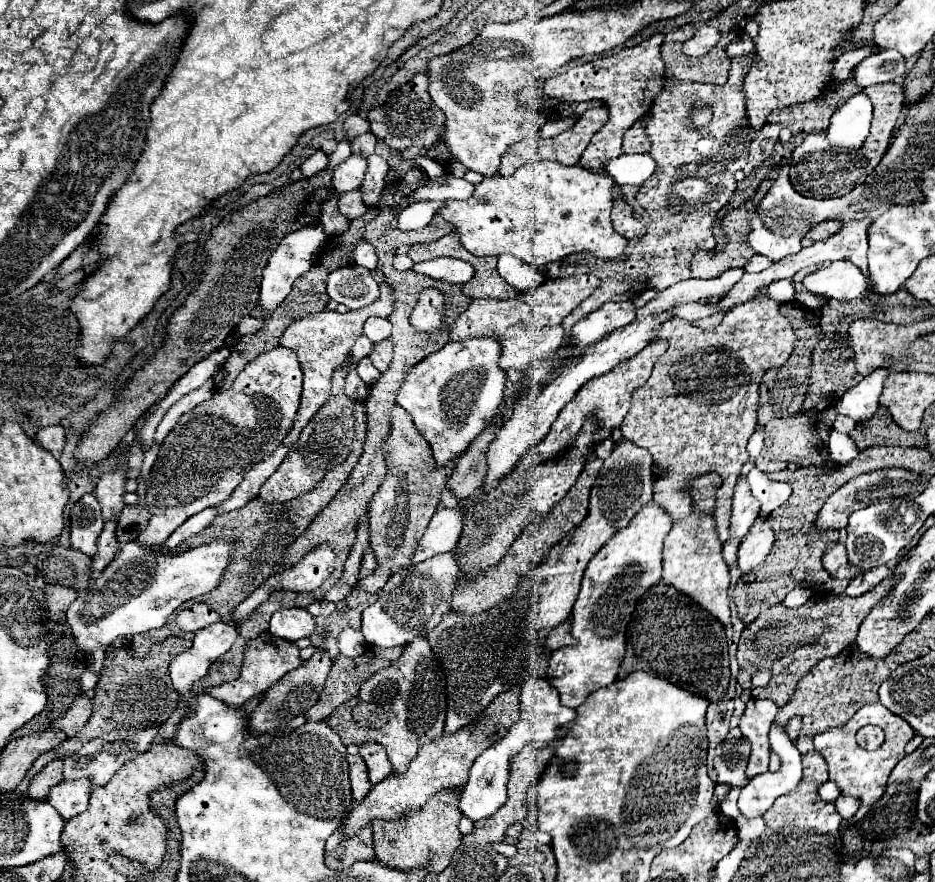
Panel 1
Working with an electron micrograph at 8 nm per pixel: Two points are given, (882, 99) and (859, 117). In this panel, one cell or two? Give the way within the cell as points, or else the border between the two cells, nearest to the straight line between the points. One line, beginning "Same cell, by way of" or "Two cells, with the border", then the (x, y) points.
Two cells, with the border (826, 130), (827, 136), (834, 147), (858, 148), (862, 146), (862, 143), (870, 134), (872, 124), (872, 102), (863, 90)

